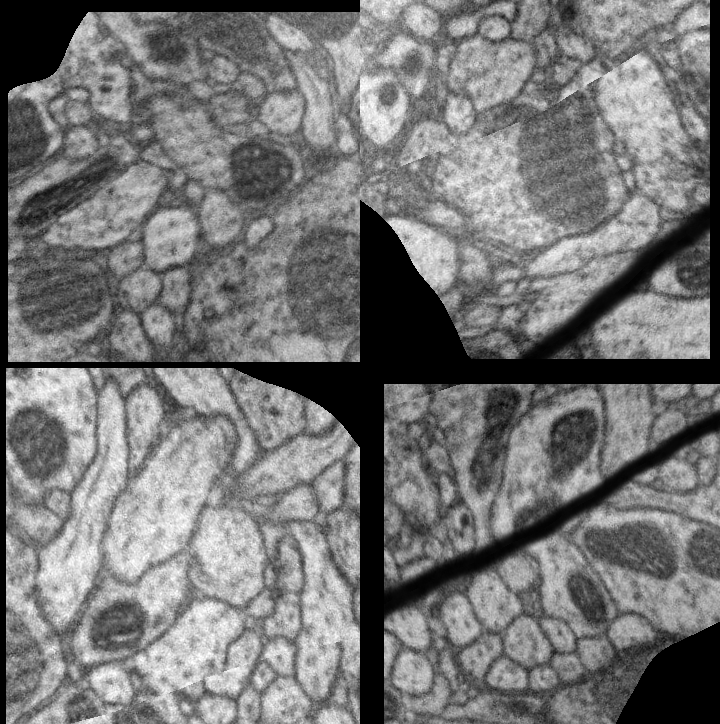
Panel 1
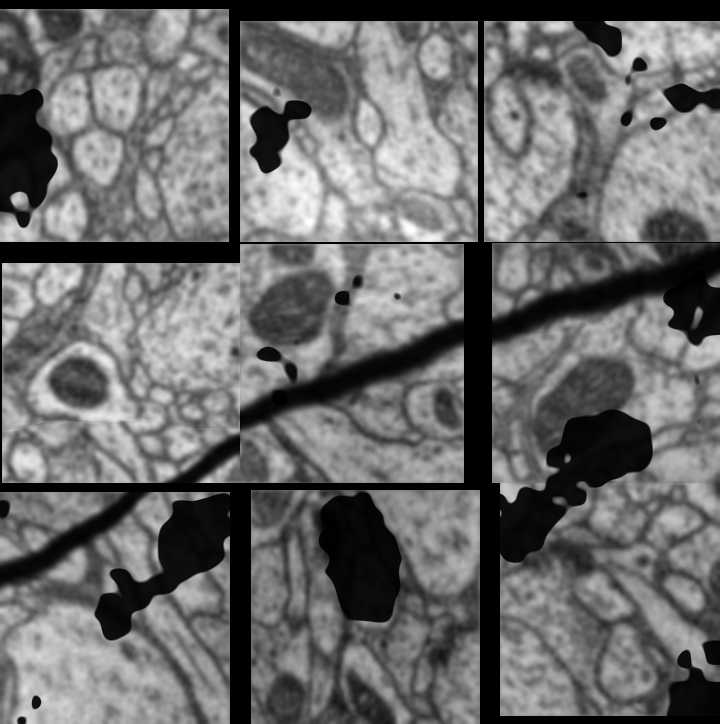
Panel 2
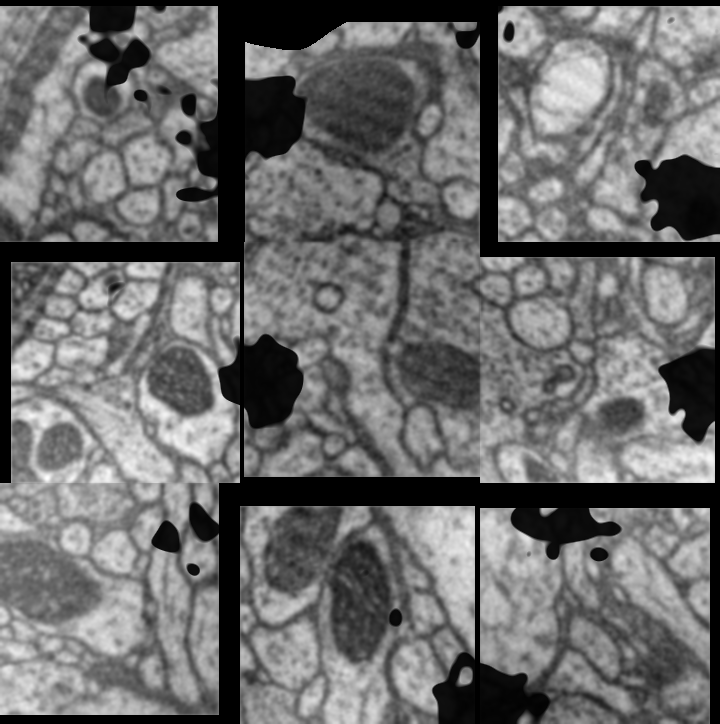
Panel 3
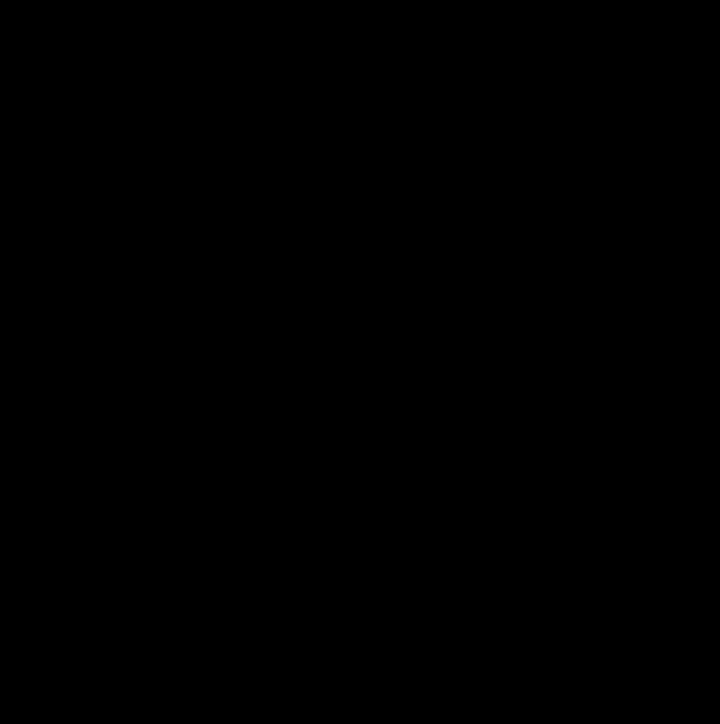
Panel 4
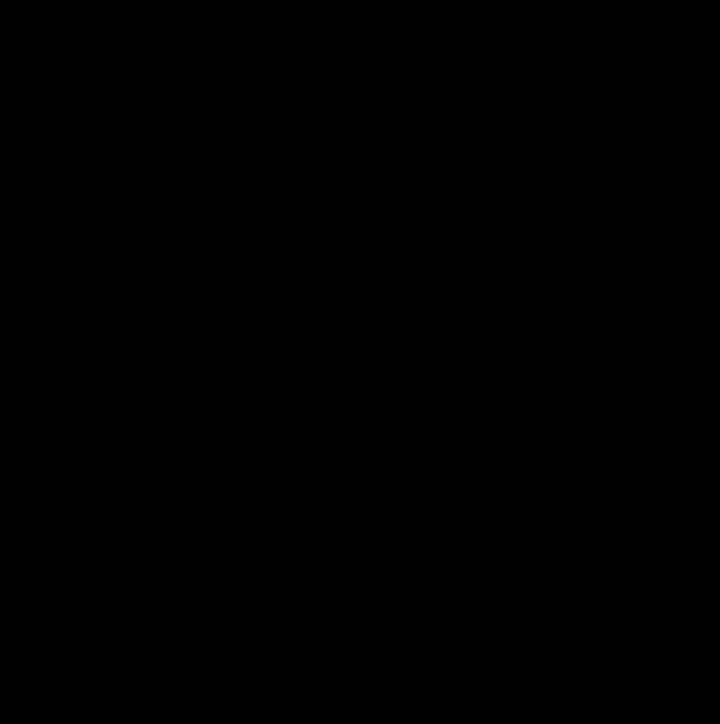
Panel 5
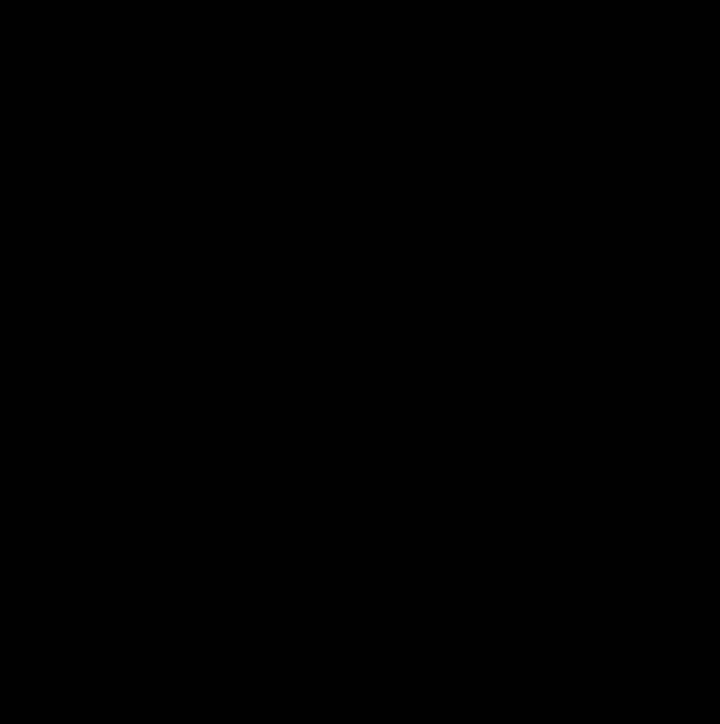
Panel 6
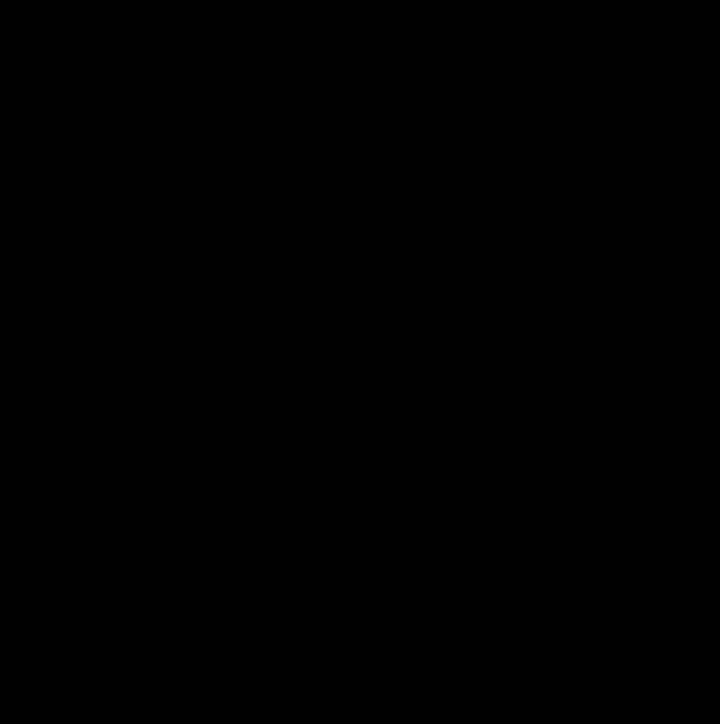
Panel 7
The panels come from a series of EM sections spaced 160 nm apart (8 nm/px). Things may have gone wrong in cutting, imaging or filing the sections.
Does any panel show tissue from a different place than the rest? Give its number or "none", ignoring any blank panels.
none

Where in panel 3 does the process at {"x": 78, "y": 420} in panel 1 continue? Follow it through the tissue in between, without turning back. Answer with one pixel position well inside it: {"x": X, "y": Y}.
{"x": 496, "y": 580}

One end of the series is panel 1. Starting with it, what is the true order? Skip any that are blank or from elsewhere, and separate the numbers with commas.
1, 3, 2

